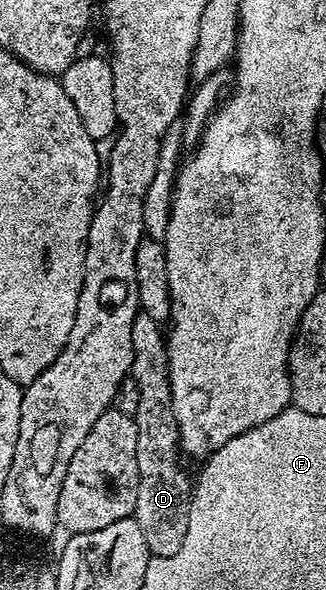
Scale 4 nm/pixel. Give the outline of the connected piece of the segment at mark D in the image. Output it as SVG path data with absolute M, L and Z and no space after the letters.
M138 313L132 331L134 358L130 373L131 383L138 390L138 410L134 413L138 430L138 502L134 518L146 534L146 546L152 556L178 554L182 538L186 538L188 511L192 501L193 481L180 465L182 449L174 418L172 386L168 373L168 346L161 321L150 314Z

